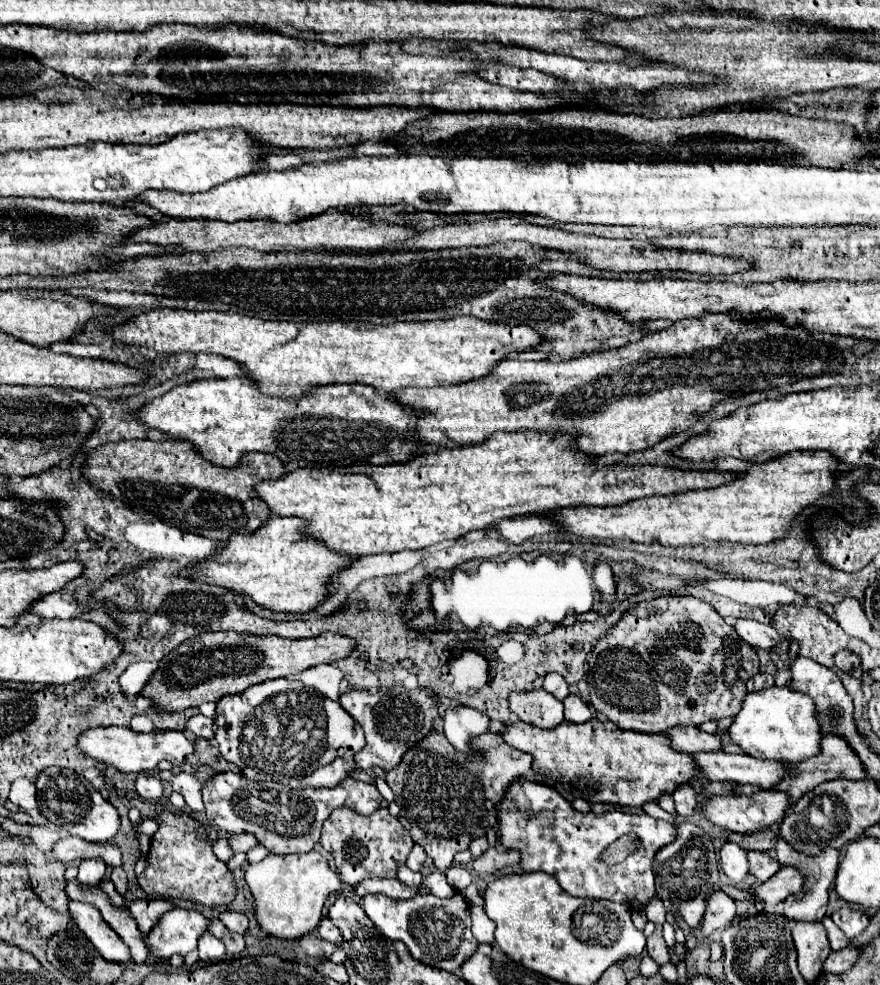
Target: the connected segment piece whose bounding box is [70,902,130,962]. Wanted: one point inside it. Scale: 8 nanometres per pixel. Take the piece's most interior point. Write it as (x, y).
(87, 917)

